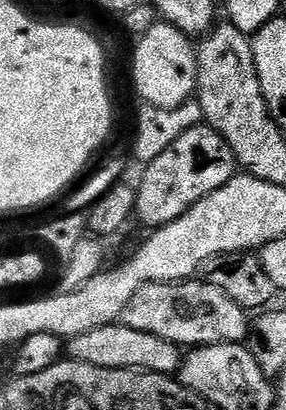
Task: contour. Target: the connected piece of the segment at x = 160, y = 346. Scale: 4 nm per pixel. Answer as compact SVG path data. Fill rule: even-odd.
M121 324L92 328L92 332L84 332L69 339L68 346L70 346L69 357L76 362L92 364L96 368L137 370L167 376L177 375L184 357L183 347L172 344L160 336L152 336L152 332L136 332L136 328L128 328Z

